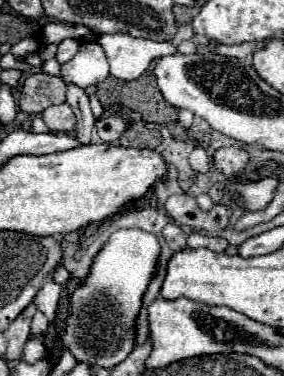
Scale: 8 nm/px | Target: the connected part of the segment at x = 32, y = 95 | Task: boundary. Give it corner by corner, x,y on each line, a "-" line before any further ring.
45,72
31,74
23,80
19,90
19,110
25,114
39,114
53,104
65,102
67,84
59,76

